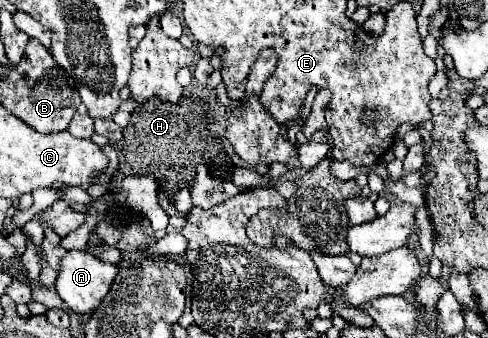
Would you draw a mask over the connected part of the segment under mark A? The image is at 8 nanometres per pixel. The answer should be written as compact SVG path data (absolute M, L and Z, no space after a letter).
M71 249L67 251L65 257L61 257L61 271L55 279L55 289L59 297L67 303L67 307L79 315L87 315L97 309L101 299L107 295L109 285L113 283L117 275L117 267L111 263L103 263L97 257L89 255L87 251L81 249Z

